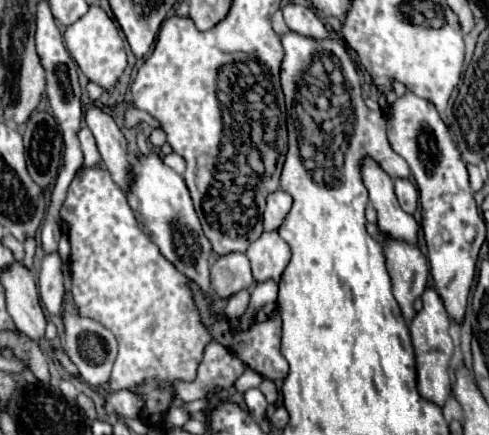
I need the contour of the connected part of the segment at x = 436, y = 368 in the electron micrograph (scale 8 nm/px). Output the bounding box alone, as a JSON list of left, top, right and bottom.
[410,289,454,407]

